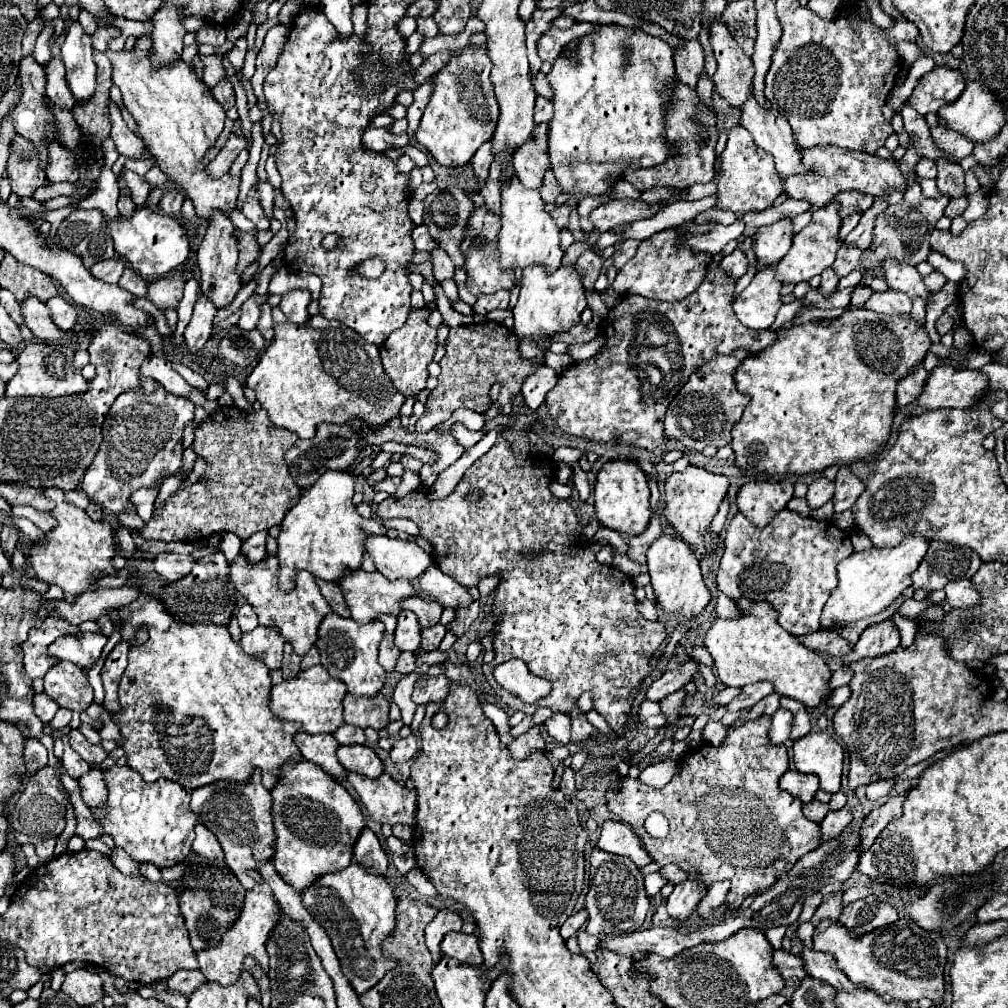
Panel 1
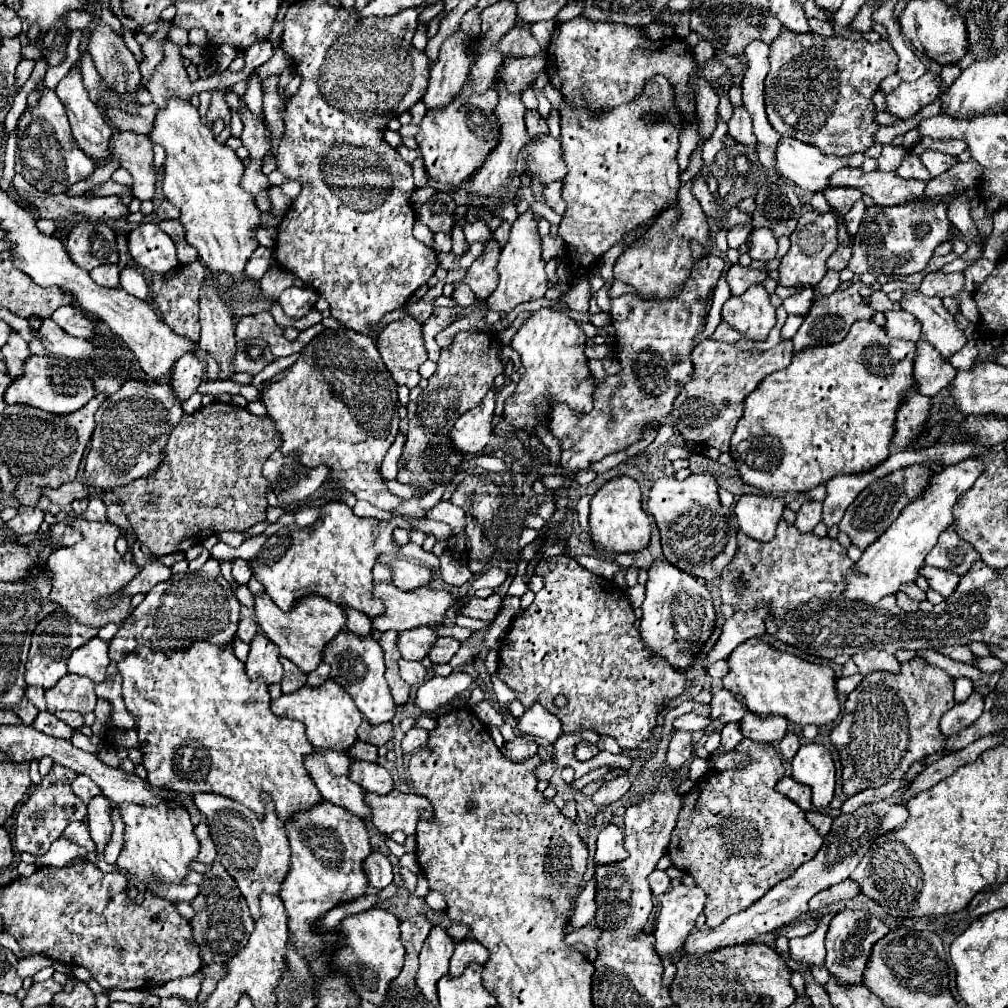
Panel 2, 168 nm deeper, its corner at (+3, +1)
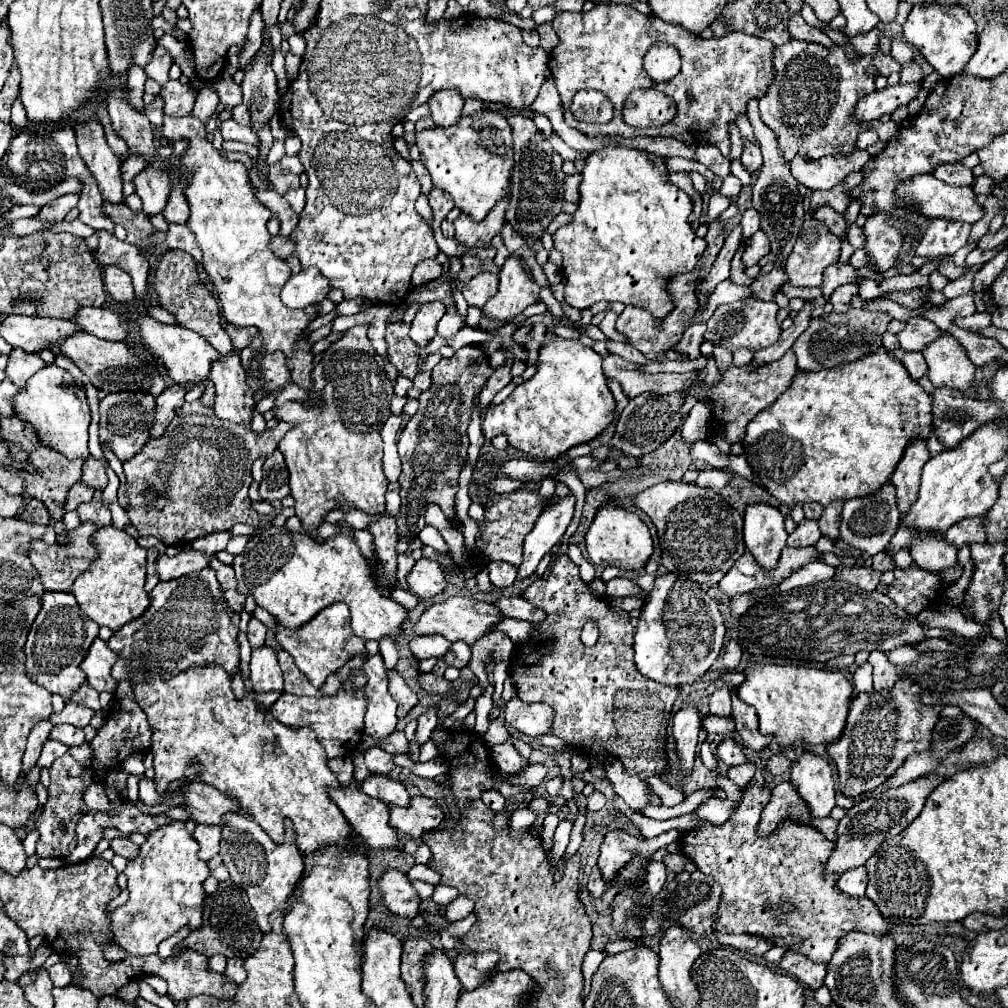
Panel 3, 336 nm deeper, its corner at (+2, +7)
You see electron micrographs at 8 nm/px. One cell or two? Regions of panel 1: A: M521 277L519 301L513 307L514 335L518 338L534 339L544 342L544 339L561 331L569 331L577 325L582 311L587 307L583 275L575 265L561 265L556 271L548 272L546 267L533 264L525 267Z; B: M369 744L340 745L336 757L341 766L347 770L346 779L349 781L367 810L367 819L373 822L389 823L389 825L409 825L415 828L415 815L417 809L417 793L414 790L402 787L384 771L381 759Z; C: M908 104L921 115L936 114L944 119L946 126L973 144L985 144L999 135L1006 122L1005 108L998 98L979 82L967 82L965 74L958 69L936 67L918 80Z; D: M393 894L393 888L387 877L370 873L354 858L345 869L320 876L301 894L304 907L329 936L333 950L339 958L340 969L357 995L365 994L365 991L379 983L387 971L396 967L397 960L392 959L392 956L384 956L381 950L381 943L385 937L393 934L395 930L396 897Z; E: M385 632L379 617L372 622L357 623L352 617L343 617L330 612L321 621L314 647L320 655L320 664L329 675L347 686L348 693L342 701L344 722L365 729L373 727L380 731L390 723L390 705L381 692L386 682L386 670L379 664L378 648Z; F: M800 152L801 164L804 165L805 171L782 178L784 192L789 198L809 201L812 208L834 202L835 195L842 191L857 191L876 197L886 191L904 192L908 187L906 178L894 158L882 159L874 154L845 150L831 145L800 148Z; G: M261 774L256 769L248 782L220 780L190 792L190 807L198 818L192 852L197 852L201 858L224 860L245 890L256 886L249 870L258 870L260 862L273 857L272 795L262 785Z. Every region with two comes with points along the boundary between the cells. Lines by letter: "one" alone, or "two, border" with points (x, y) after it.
A: one
B: two, border (384, 771), (373, 778), (353, 771), (348, 772)
C: two, border (967, 82), (964, 86), (964, 91), (953, 102), (945, 104), (936, 114)
D: one
E: two, border (348, 692), (369, 696), (380, 693)
F: one
G: two, border (198, 822), (201, 822), (216, 837), (223, 851), (224, 859)

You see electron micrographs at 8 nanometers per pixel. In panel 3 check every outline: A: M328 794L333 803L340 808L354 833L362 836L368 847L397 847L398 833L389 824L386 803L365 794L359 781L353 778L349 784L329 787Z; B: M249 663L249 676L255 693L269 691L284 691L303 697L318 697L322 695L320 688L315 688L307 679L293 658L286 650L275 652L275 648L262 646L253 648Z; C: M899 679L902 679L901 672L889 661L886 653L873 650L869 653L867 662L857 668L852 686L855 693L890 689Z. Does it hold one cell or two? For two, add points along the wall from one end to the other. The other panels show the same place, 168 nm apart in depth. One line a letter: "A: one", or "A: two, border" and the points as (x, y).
A: one
B: two, border (278, 653), (277, 661), (283, 678), (284, 690)
C: two, border (867, 661), (871, 666), (873, 689)

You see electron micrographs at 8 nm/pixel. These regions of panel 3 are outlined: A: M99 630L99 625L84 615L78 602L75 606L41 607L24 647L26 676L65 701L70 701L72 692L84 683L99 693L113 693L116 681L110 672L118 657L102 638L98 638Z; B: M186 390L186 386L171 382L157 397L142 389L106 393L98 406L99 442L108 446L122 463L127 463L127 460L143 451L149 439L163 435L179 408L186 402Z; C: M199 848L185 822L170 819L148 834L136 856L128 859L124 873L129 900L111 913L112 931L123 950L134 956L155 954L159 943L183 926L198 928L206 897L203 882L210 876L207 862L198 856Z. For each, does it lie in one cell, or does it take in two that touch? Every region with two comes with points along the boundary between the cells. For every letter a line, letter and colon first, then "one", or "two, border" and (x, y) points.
A: two, border (97, 637), (91, 642), (79, 664), (86, 682)
B: two, border (156, 397), (155, 416), (151, 429), (152, 437)
C: one

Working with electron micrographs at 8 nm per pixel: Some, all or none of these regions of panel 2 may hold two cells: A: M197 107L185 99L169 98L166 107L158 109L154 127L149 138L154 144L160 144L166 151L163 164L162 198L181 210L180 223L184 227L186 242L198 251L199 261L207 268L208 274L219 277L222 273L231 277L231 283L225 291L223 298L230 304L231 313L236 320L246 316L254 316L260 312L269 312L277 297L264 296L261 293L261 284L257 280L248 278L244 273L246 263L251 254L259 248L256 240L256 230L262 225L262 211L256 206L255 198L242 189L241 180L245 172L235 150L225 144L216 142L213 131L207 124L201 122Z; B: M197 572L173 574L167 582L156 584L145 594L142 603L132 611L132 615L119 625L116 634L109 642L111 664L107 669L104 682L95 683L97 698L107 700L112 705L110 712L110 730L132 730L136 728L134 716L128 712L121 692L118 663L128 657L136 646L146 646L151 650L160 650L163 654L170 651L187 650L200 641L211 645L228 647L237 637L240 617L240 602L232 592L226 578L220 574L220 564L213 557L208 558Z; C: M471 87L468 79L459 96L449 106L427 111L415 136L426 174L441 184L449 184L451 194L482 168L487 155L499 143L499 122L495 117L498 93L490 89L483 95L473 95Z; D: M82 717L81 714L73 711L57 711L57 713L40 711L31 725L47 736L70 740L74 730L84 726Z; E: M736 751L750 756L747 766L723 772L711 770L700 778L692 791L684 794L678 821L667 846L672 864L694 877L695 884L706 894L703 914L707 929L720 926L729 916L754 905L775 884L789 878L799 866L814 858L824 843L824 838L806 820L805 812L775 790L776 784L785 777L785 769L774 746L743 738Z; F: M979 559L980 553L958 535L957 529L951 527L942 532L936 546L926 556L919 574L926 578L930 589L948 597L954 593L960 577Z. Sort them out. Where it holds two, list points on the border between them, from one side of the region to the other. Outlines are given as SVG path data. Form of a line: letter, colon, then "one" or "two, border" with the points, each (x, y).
A: one
B: one
C: one
D: two, border (53, 715), (63, 721), (73, 730)
E: one
F: two, border (925, 565), (949, 569), (960, 576)

